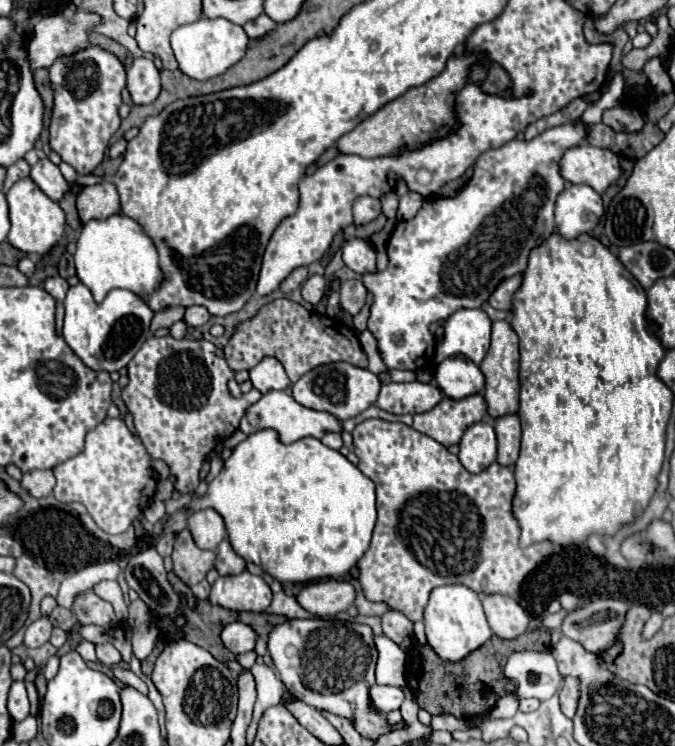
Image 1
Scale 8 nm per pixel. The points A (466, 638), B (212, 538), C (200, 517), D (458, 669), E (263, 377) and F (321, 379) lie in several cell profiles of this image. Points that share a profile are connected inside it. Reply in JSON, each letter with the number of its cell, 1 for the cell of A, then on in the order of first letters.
{"A":1,"B":2,"C":2,"D":3,"E":4,"F":5}

